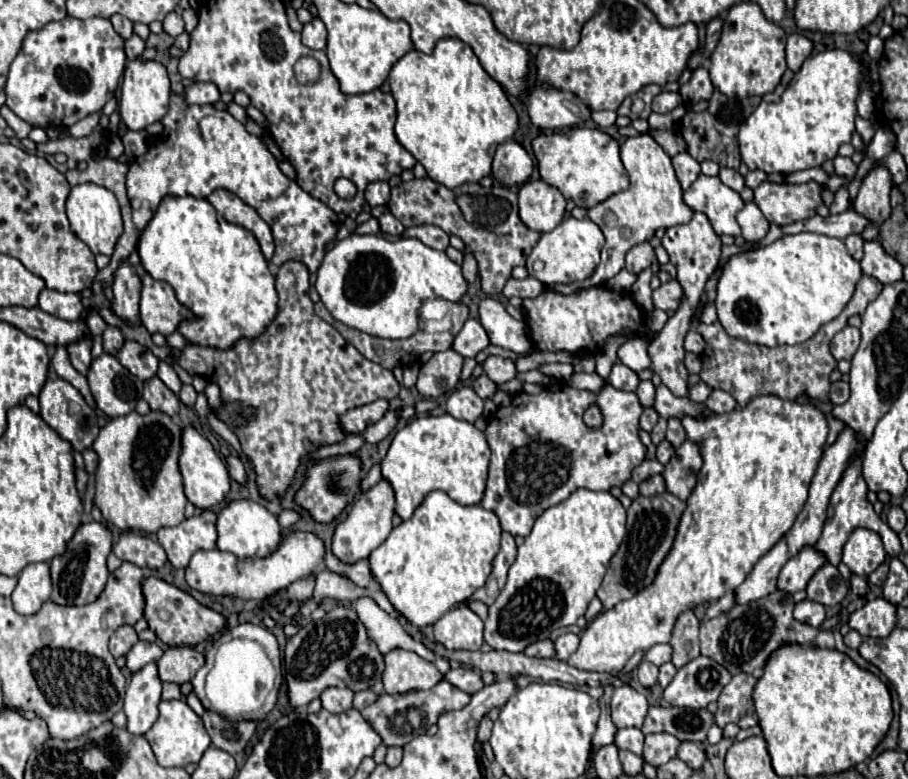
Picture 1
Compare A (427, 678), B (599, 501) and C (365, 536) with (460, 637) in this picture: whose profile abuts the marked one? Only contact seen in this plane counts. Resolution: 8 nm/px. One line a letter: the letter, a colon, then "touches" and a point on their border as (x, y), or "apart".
A: apart
B: touches (482, 632)
C: apart

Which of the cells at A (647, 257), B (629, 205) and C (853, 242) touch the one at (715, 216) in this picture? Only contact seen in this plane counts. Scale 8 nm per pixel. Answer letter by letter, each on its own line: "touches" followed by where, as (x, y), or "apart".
A: apart
B: touches (685, 203)
C: apart

